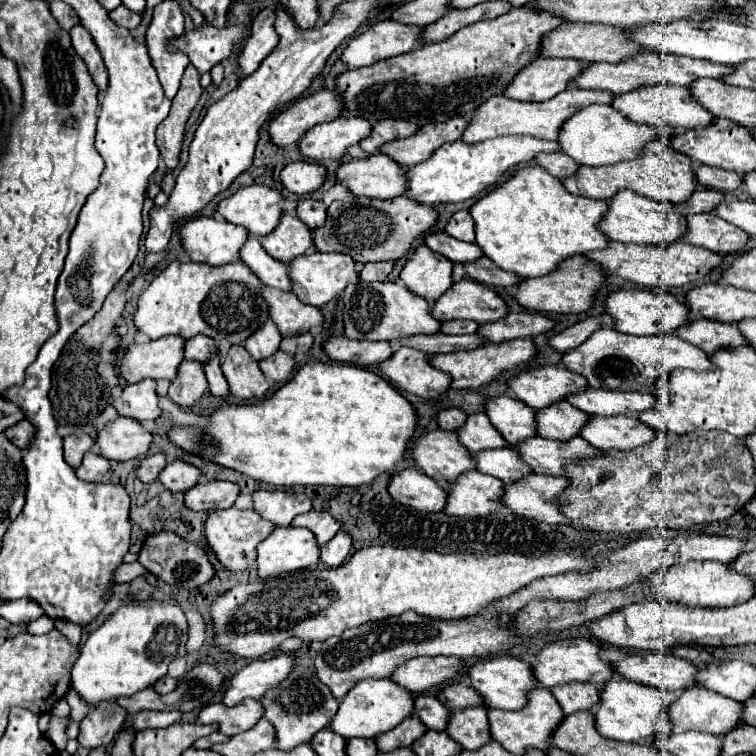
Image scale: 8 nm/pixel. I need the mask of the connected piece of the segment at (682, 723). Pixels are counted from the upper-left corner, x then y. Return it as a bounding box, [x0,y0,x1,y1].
[670,687,742,735]

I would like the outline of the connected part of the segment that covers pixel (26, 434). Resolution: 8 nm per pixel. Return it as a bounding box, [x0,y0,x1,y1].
[6,419,36,449]

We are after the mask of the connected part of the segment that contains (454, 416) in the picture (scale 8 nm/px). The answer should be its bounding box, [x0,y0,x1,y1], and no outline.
[438,409,466,431]

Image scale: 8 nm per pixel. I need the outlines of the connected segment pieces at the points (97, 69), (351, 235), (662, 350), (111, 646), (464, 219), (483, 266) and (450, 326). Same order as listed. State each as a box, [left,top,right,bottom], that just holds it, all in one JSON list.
[[70,25,108,93],[314,195,438,263],[562,329,714,391],[72,603,188,707],[446,211,474,241],[466,257,520,287],[442,321,478,335]]

